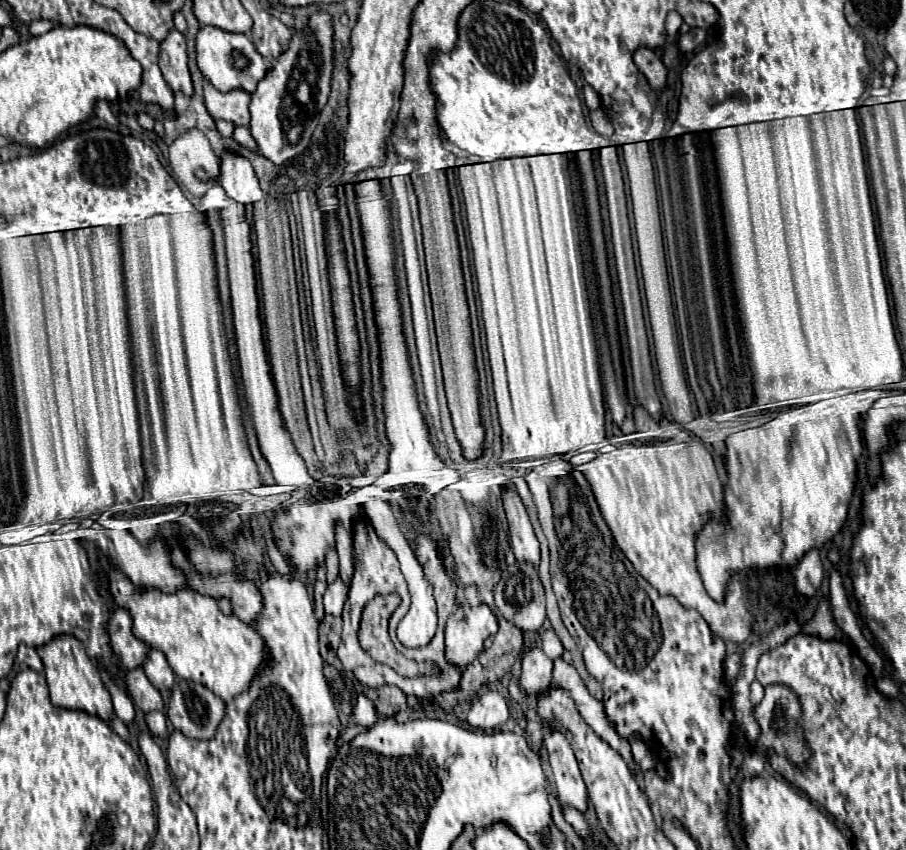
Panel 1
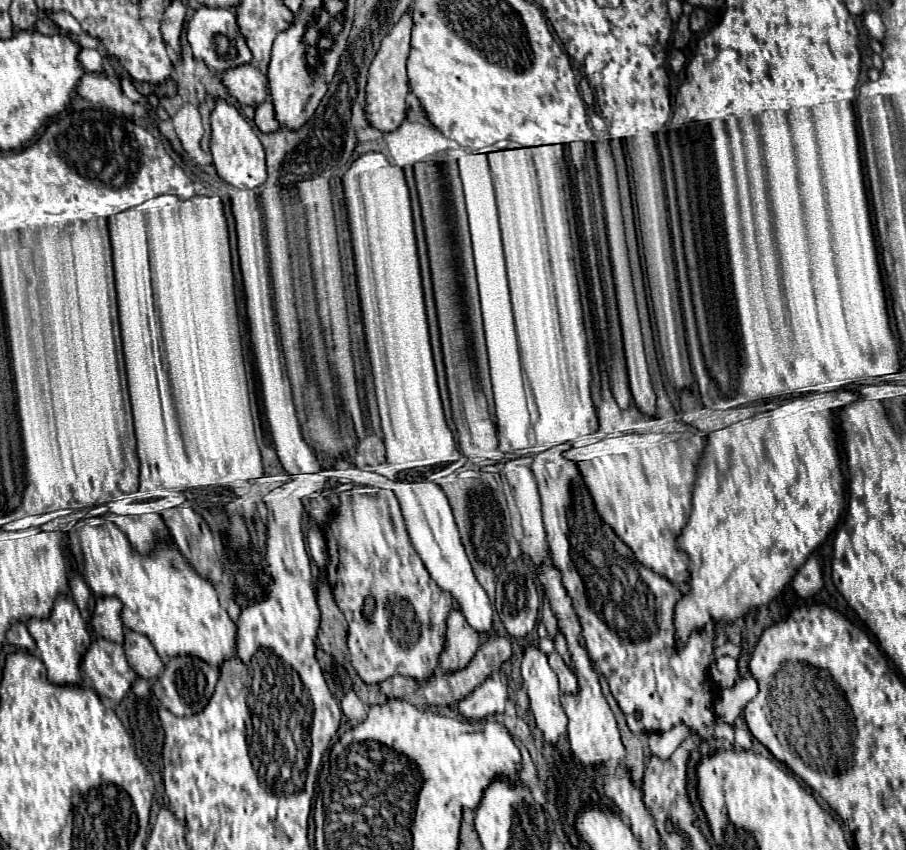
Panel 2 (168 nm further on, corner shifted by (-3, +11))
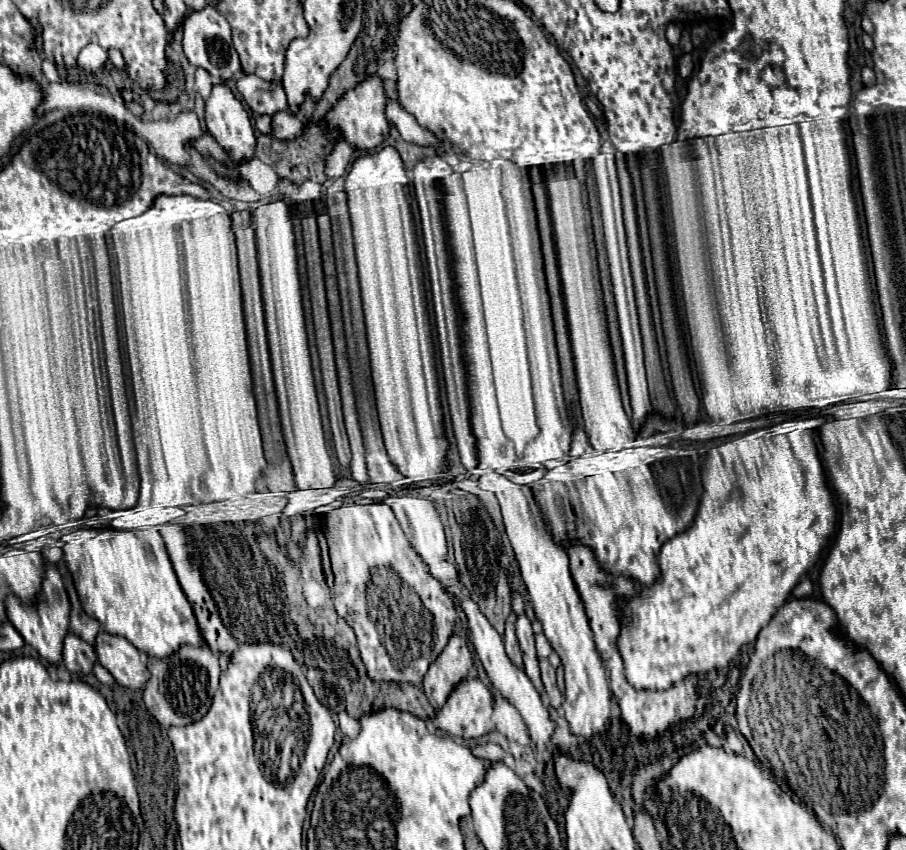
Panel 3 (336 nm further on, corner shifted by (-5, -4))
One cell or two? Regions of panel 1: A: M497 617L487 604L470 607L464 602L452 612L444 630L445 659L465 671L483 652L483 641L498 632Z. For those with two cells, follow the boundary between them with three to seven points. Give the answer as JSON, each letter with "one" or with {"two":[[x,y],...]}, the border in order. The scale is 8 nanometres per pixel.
{"A":"one"}

